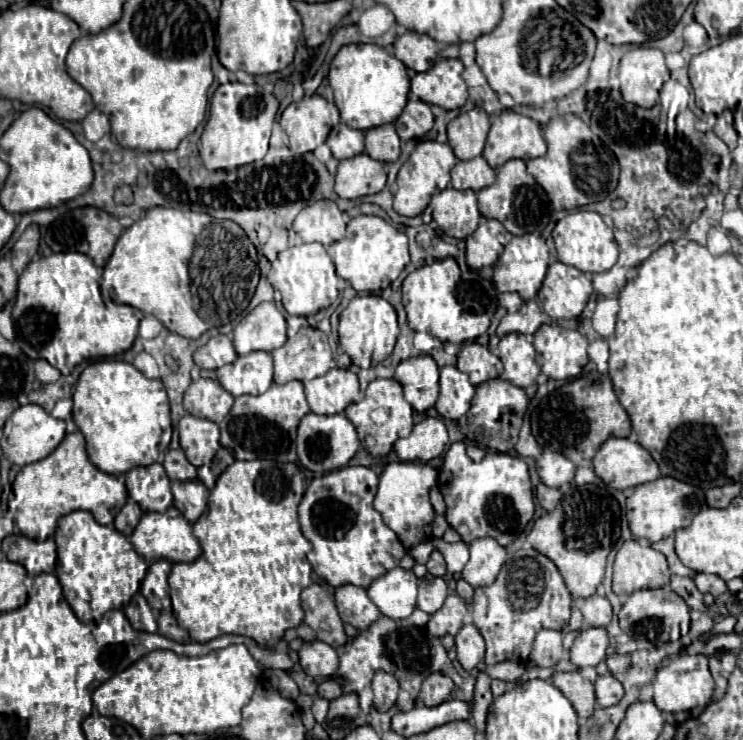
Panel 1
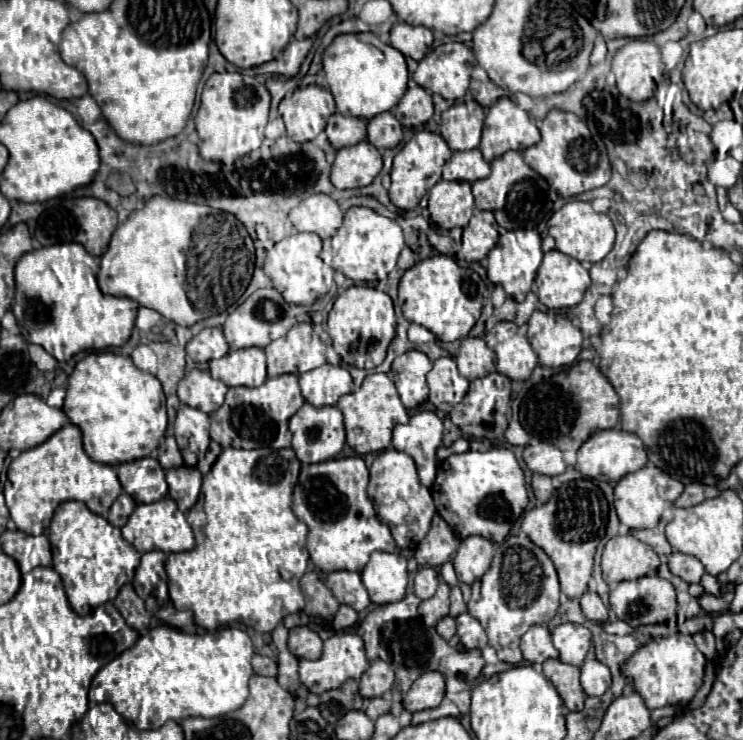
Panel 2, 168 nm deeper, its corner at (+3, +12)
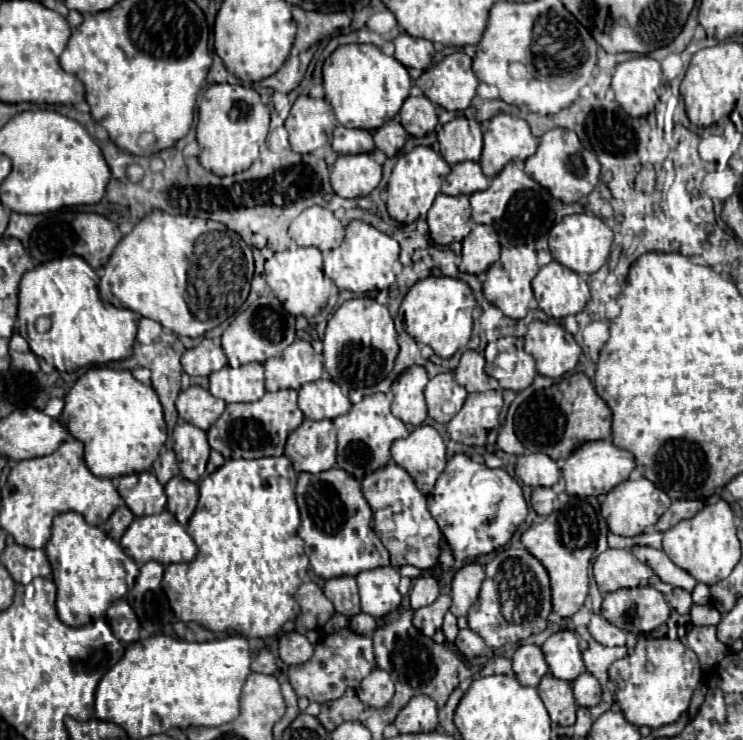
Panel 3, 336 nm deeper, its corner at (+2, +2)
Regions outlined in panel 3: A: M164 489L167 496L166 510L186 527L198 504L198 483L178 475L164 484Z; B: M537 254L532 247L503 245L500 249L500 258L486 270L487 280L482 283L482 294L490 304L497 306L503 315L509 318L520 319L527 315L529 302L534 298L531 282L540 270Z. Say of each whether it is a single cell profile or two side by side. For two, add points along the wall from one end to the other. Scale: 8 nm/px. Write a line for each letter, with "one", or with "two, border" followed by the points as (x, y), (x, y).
A: one
B: one

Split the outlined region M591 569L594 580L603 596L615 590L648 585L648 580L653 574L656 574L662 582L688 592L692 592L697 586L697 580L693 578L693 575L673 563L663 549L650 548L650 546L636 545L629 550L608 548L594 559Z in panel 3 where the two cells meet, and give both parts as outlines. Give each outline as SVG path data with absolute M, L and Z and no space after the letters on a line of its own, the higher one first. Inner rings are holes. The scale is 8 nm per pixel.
M634 546L631 549L636 558L653 569L654 574L666 584L692 592L697 586L697 580L692 574L683 570L670 560L663 549L650 548L650 546Z
M608 548L591 564L594 580L601 595L625 588L648 585L654 572L633 555L631 549Z

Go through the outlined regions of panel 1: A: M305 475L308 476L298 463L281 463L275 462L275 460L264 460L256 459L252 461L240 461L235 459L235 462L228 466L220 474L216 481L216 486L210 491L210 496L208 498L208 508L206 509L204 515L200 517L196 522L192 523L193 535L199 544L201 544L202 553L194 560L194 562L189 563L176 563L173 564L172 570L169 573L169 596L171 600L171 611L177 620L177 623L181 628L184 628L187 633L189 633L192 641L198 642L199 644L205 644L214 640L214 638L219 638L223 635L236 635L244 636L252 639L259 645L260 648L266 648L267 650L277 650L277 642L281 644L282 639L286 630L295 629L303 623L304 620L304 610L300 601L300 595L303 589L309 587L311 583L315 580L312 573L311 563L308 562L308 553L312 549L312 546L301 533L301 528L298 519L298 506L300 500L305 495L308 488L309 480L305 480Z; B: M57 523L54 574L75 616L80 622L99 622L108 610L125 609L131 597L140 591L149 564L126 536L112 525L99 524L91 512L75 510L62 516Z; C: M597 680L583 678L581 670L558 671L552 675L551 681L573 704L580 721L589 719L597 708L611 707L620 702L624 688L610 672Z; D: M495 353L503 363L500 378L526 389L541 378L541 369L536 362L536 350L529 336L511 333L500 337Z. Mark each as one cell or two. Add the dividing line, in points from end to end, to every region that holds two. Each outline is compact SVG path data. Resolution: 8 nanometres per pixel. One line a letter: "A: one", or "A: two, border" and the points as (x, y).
A: one
B: one
C: two, border (593, 680), (594, 697), (597, 707)
D: one

